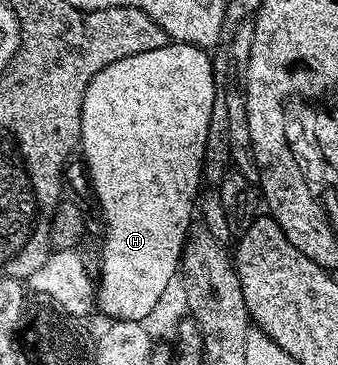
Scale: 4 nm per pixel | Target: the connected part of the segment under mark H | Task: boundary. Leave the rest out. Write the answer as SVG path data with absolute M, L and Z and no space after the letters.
M171 41L164 48L155 48L153 52L140 52L140 56L128 56L124 60L116 60L116 64L108 64L100 72L96 72L96 76L92 76L92 80L88 84L88 88L84 92L84 104L82 105L82 115L80 116L80 132L82 133L82 141L80 143L80 154L84 159L86 168L90 172L90 185L92 187L93 197L98 197L98 206L102 209L102 218L106 221L106 247L102 250L102 275L96 278L96 306L97 309L102 309L107 314L107 319L117 320L119 322L142 322L146 317L153 312L158 306L158 301L166 294L166 289L170 286L170 281L175 281L176 275L180 270L180 263L182 261L182 249L186 247L186 239L191 233L192 225L190 226L190 213L195 213L196 203L200 198L200 189L198 185L203 185L204 175L202 172L202 165L204 164L204 148L208 140L208 124L212 120L212 104L214 103L214 71L216 69L215 63L210 63L210 58L205 49L201 46L193 46L192 44L184 44L183 42Z

